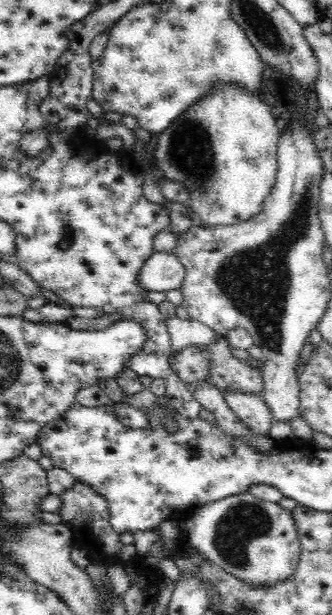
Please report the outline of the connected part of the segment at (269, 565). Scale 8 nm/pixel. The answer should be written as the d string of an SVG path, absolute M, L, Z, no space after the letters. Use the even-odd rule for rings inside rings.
M248 492L239 493L195 509L184 527L186 542L191 542L191 545L199 552L203 552L215 566L235 576L251 588L268 588L277 582L284 582L299 567L303 546L299 540L295 519L292 511L284 509L278 502L267 502Z

